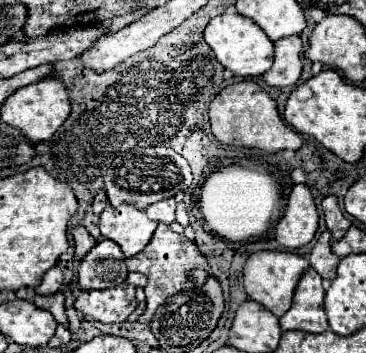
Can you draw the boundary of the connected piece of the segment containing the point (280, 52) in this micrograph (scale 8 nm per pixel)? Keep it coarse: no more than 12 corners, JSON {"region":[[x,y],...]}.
{"region":[[299,36],[275,42],[275,62],[263,74],[269,86],[301,78]]}

